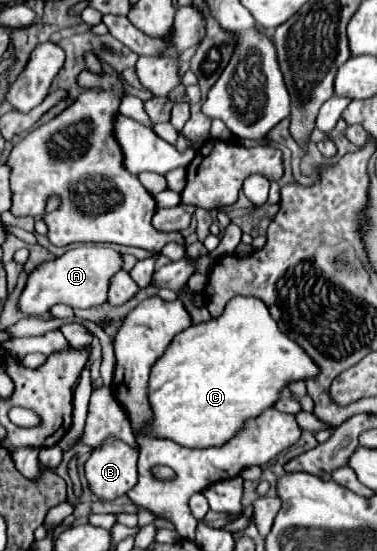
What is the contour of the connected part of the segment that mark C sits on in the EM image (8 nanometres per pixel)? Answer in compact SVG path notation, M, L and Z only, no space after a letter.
M233 297L221 317L181 331L155 363L149 383L149 401L153 405L153 425L149 427L149 435L173 439L185 447L223 445L233 439L249 419L255 419L265 409L273 407L289 383L307 381L317 373L319 367L313 359L277 327L261 299Z

